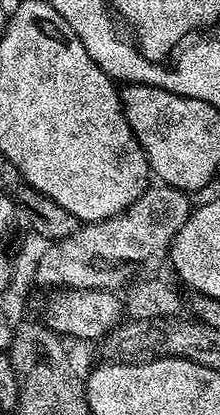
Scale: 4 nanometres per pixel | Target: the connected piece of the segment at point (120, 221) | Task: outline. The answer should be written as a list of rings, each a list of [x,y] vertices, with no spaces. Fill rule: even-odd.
[[[161,184],[151,185],[126,210],[99,222],[79,225],[75,234],[49,243],[39,253],[35,283],[64,290],[111,289],[110,266],[150,266],[167,257],[174,237],[190,219],[192,203],[181,190]]]

